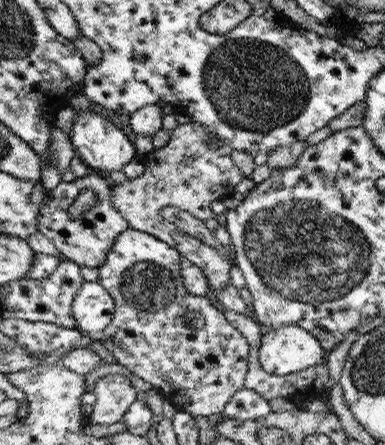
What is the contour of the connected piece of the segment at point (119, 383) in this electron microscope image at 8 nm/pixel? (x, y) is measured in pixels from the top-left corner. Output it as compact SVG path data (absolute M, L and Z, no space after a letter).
M107 374L96 380L93 391L96 395L92 424L114 424L122 422L124 413L137 400L138 390L128 377L119 374Z

